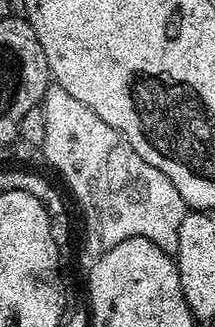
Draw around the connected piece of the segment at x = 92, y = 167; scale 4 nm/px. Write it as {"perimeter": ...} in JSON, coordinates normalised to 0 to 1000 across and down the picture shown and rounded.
{"perimeter":[[[247,263],[195,306],[195,336],[214,370],[214,419],[195,471],[260,508],[260,523],[316,557],[372,645],[391,654],[391,755],[428,786],[484,780],[530,749],[591,731],[660,725],[716,737],[763,768],[814,774],[828,761],[828,713],[865,654],[851,602],[809,578],[791,541],[716,505],[660,492],[642,468],[581,431],[553,401],[535,401],[474,358],[456,358],[381,309],[344,309],[326,284]]]}

